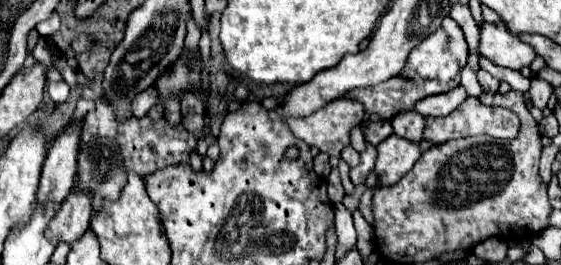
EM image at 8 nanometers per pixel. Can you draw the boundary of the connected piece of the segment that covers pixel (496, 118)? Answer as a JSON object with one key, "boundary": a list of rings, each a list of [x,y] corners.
{"boundary":[[[468,97],[458,109],[454,109],[454,113],[446,115],[446,117],[426,117],[426,127],[424,127],[424,141],[430,141],[434,145],[446,143],[450,139],[460,139],[460,137],[468,137],[468,135],[490,135],[496,139],[514,139],[518,135],[520,129],[520,121],[518,117],[504,107],[486,107],[482,105],[476,97]]]}

